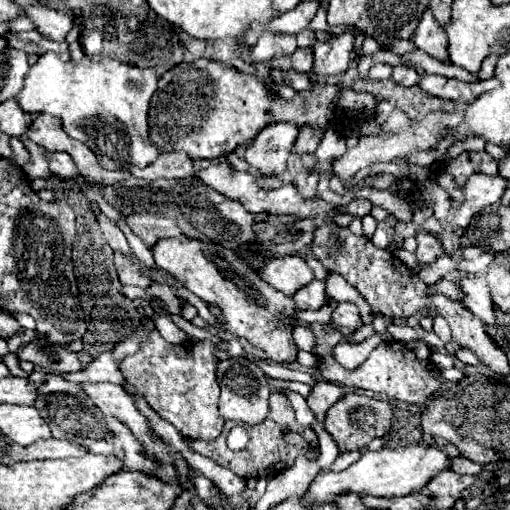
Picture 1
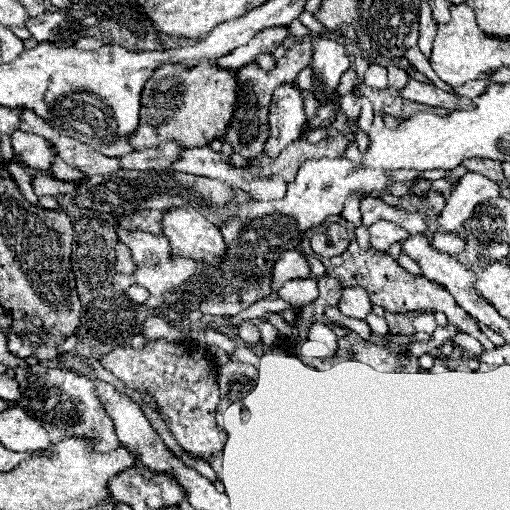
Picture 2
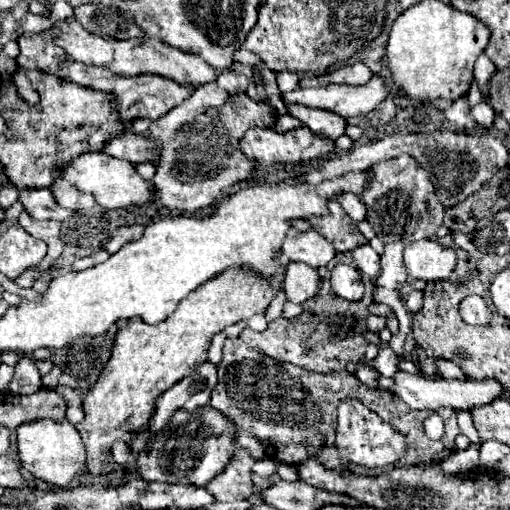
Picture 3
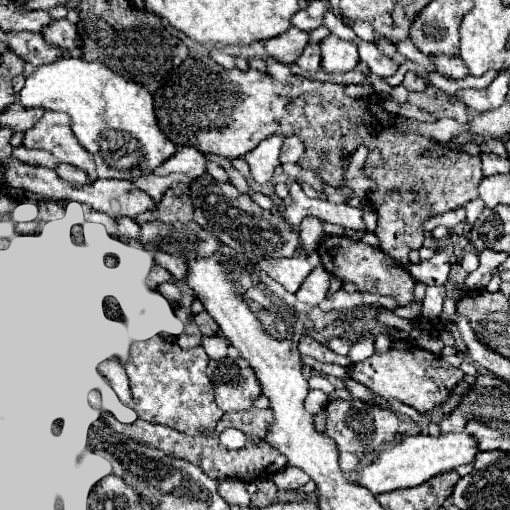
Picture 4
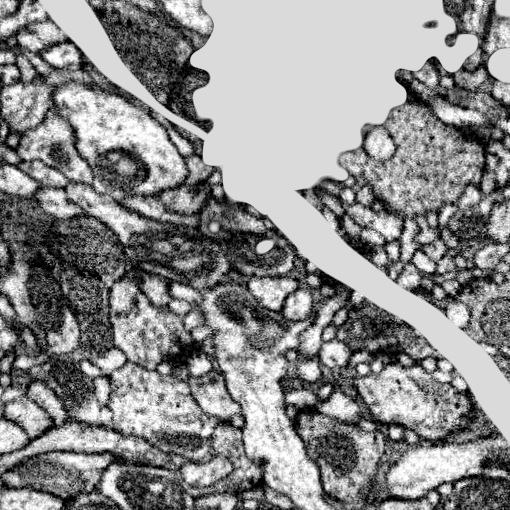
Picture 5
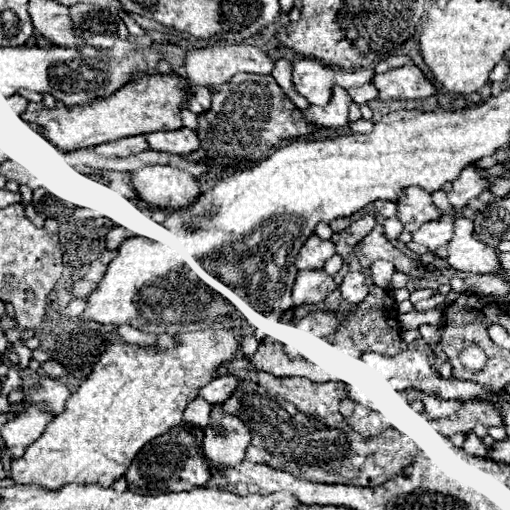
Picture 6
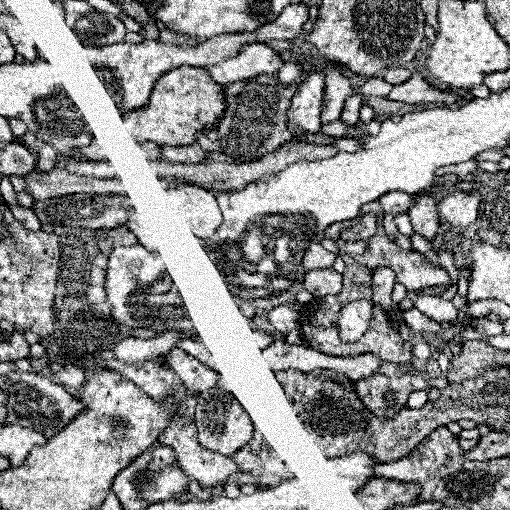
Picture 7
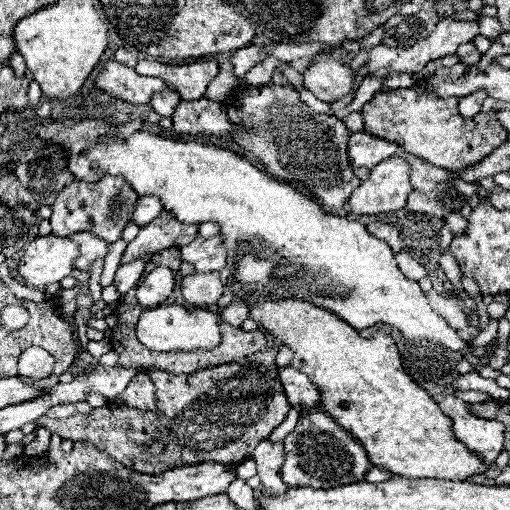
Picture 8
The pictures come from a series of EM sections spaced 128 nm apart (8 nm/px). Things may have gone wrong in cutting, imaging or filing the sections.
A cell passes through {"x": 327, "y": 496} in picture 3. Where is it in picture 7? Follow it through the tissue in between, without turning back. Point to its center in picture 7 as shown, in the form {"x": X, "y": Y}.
{"x": 378, "y": 494}

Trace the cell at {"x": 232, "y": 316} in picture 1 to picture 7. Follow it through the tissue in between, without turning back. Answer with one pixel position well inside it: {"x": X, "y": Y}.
{"x": 195, "y": 211}

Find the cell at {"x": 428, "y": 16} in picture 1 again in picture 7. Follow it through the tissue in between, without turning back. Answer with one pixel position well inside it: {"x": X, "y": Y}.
{"x": 430, "y": 5}

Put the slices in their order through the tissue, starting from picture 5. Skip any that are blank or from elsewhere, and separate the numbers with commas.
5, 4, 1, 2, 7, 6, 8, 3

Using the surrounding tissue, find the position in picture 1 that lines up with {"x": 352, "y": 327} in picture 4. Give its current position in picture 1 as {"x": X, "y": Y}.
{"x": 351, "y": 330}

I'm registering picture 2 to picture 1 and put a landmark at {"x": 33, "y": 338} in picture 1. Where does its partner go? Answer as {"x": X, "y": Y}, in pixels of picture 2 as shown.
{"x": 30, "y": 334}

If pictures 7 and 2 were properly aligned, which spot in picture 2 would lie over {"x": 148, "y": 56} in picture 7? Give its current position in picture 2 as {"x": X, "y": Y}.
{"x": 131, "y": 58}

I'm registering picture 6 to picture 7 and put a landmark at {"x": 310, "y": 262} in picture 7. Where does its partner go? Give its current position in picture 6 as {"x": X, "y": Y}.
{"x": 300, "y": 264}

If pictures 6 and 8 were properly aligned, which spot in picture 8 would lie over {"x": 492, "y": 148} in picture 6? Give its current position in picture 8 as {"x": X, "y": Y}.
{"x": 21, "y": 149}

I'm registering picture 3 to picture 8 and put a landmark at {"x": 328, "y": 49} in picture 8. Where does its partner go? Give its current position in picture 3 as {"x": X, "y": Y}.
{"x": 189, "y": 46}

